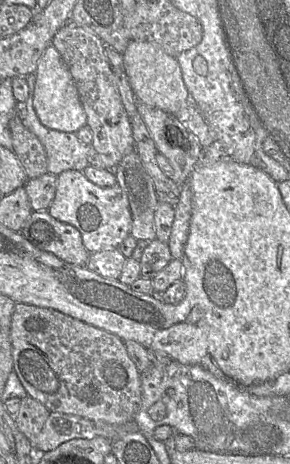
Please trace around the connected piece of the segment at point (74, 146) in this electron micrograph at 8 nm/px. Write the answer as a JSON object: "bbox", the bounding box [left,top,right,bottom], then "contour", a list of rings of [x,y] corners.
{"bbox":[19,73,95,176],"contour":[[[35,73],[26,77],[29,96],[20,107],[19,116],[24,126],[32,132],[43,145],[47,158],[47,172],[56,176],[66,170],[83,170],[89,166],[89,159],[95,153],[91,144],[81,142],[76,133],[61,132],[45,127],[37,117],[33,106],[35,92]]]}

